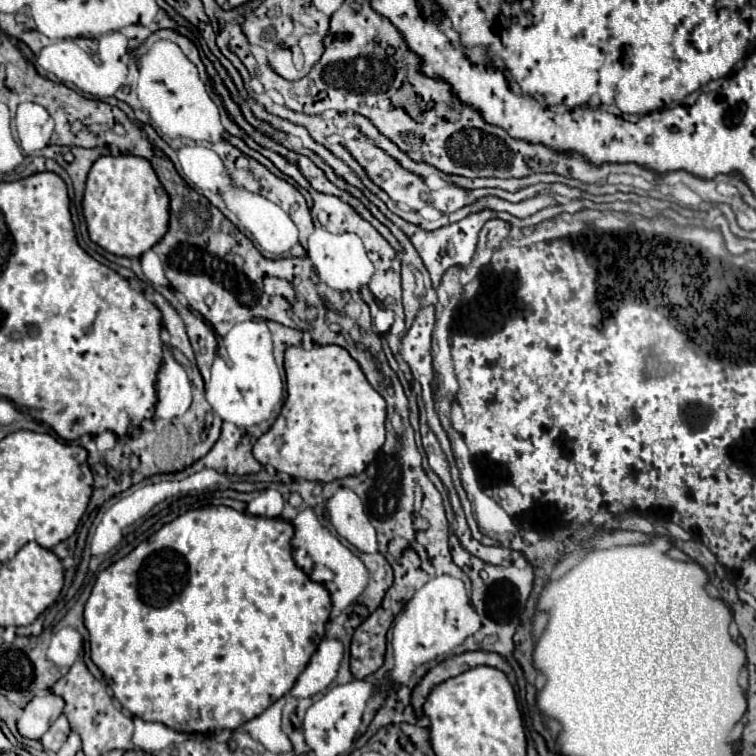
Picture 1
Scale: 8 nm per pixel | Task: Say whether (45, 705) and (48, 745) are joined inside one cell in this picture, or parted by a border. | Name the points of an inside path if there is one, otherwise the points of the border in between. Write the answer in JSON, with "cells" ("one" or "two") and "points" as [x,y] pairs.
{"cells":"two","points":[[40,740],[41,737],[49,730],[49,727],[51,727],[51,725],[53,725],[53,723],[63,714]]}

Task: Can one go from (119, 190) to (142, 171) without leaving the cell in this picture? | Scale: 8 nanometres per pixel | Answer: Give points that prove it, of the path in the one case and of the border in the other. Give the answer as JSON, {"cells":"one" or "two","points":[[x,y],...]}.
{"cells":"one","points":[[126,186]]}

